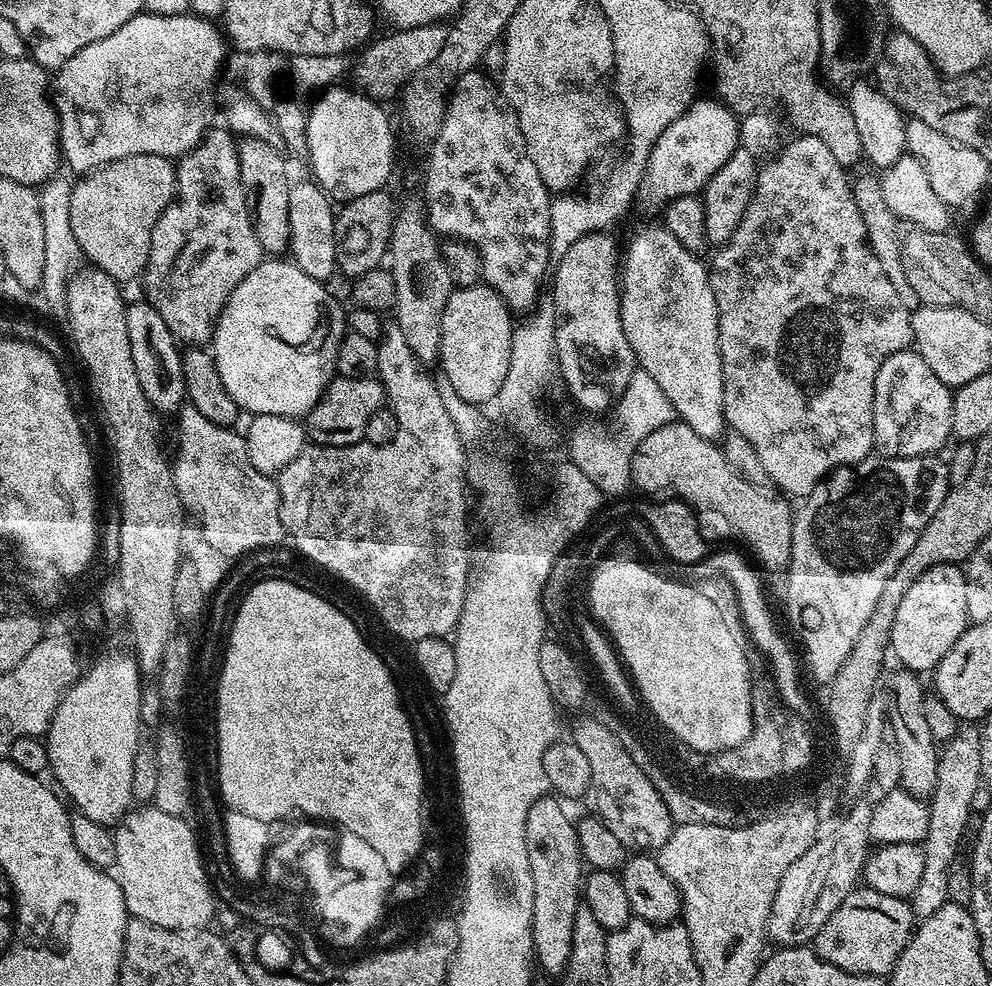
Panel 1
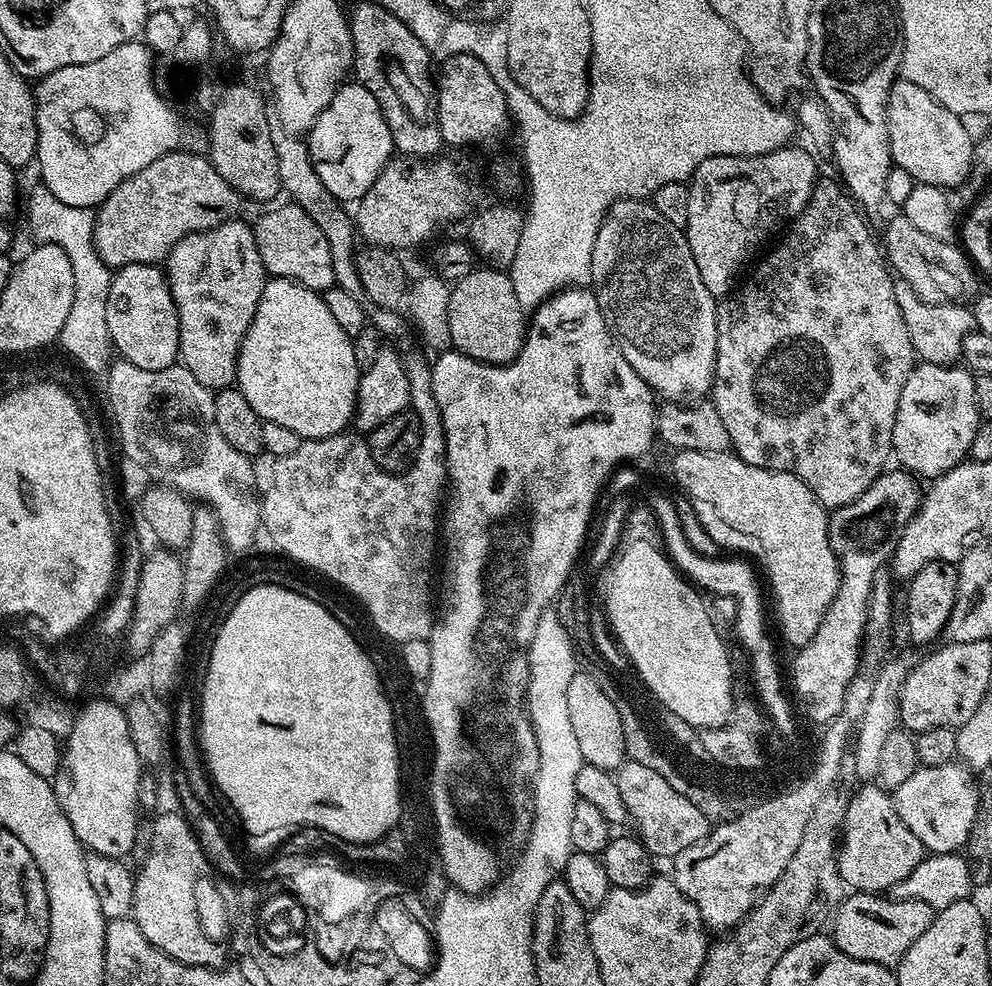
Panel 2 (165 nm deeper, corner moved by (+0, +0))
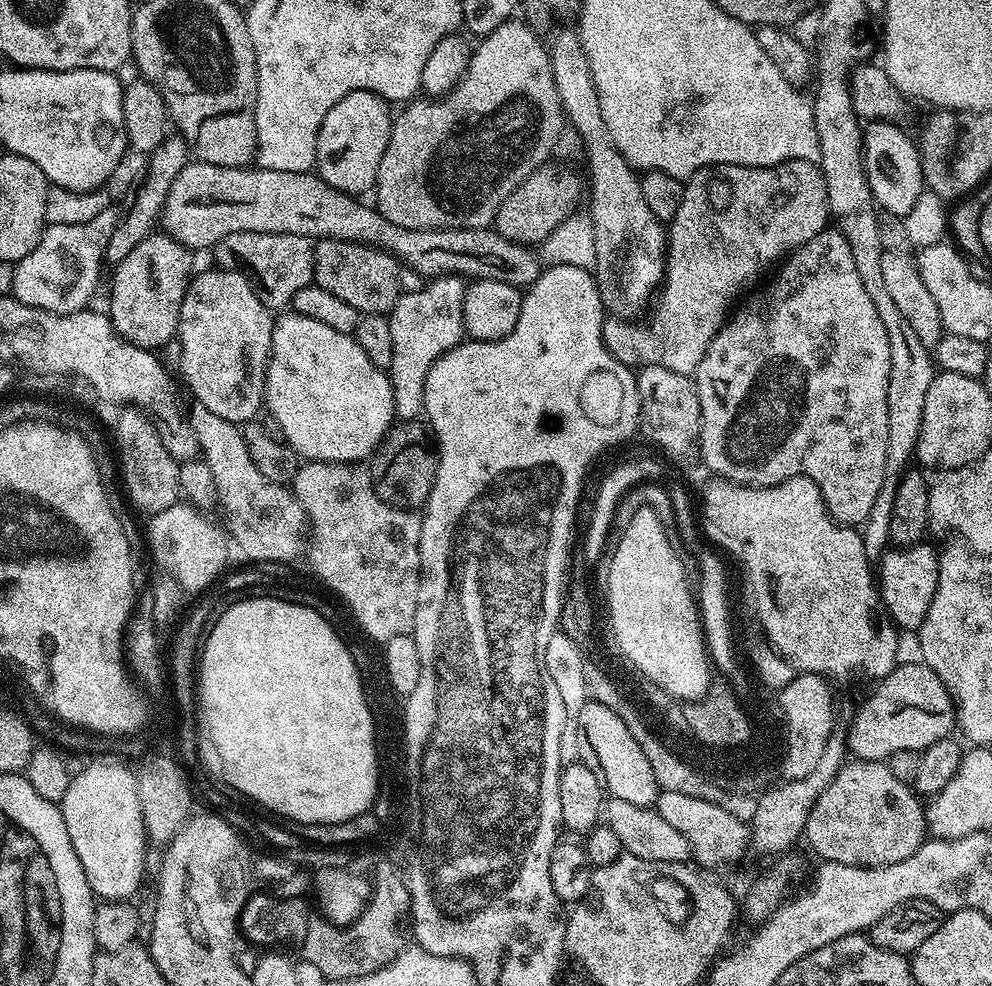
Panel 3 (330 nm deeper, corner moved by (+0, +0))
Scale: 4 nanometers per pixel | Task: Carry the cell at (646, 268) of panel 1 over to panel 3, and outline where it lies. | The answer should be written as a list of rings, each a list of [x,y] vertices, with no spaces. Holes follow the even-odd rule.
[[[560,28],[552,36],[552,41],[547,41],[546,47],[548,49],[548,57],[552,63],[552,73],[554,74],[554,82],[558,86],[558,98],[562,102],[564,107],[564,114],[569,125],[572,124],[576,127],[577,132],[581,138],[584,139],[584,152],[588,155],[588,174],[592,178],[592,184],[590,180],[590,200],[592,196],[592,212],[590,211],[590,219],[592,221],[592,234],[590,237],[590,246],[594,250],[594,258],[596,259],[596,267],[594,269],[594,275],[596,278],[596,285],[600,291],[600,297],[604,303],[605,309],[613,317],[616,318],[636,318],[636,315],[643,310],[644,307],[649,307],[650,301],[653,299],[654,293],[661,287],[664,279],[664,262],[666,259],[666,228],[661,220],[654,218],[654,214],[650,210],[650,206],[646,206],[646,202],[642,199],[642,186],[640,185],[640,176],[637,169],[633,168],[629,164],[628,159],[625,158],[614,146],[614,142],[610,138],[610,134],[606,130],[604,125],[604,119],[602,118],[602,106],[598,106],[598,90],[594,86],[594,78],[590,72],[590,62],[586,58],[584,53],[584,47],[580,41],[579,31],[573,30],[572,32],[568,28]]]

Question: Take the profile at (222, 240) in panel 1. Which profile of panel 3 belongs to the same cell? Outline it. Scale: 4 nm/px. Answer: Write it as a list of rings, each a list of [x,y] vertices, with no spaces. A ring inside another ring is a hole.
[[[212,266],[209,272],[193,275],[184,301],[182,302],[182,310],[180,311],[180,327],[178,329],[178,344],[180,340],[180,372],[184,375],[184,380],[188,383],[188,388],[193,392],[195,403],[206,406],[206,410],[210,410],[210,414],[218,414],[218,418],[226,418],[226,422],[231,424],[239,424],[241,426],[255,421],[259,412],[262,412],[264,404],[264,379],[268,373],[268,359],[272,356],[272,325],[274,323],[274,312],[264,305],[258,298],[258,294],[252,289],[252,283],[236,271],[235,268],[222,268]]]

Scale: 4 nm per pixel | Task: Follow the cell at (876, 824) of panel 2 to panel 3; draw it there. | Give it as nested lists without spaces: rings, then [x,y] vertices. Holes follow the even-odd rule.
[[[857,760],[845,763],[826,785],[806,818],[803,839],[824,862],[877,868],[910,858],[926,839],[925,805],[909,785],[890,774],[887,763]]]

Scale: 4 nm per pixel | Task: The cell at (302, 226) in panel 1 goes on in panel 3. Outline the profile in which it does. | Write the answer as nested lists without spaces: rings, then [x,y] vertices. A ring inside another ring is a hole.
[[[239,232],[226,234],[216,243],[215,263],[222,268],[235,268],[252,283],[266,307],[279,310],[291,305],[294,294],[307,284],[313,283],[315,243],[307,236],[298,234],[266,234],[265,232]]]

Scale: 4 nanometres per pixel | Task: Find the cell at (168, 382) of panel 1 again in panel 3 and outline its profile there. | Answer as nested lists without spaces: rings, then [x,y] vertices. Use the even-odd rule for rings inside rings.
[[[154,230],[120,264],[112,276],[112,297],[108,300],[107,315],[112,317],[114,330],[126,342],[139,348],[160,350],[163,344],[173,343],[180,327],[180,311],[184,295],[194,275],[193,249],[179,244],[163,230]]]

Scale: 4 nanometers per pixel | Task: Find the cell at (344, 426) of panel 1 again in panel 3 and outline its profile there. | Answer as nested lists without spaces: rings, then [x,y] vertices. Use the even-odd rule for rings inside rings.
[[[438,276],[429,279],[423,288],[404,292],[387,313],[390,334],[394,338],[390,379],[397,421],[415,420],[423,413],[426,374],[430,374],[430,366],[465,339],[462,318],[465,287],[465,281],[459,276]]]

